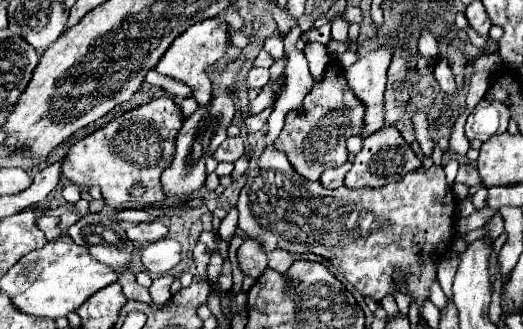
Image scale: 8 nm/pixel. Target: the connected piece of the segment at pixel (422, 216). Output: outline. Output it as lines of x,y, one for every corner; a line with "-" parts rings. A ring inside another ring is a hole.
299,26
291,28
283,38
287,52
287,66
283,70
285,84
267,120
265,148
257,166
247,172
247,182
239,194
239,228
245,236
261,240
267,252
279,246
291,254
311,252
327,258
363,296
371,296
373,300
391,294
391,272
395,266
401,266
403,274
411,274
407,276
407,288
421,306
427,298
429,284
435,280
433,258
443,256
453,240
455,196
445,182
443,166
431,166
427,172
409,172
383,188
359,190
347,186
327,190
319,186
319,182
309,182
299,176
287,156
273,144
283,128
285,114
303,102
313,84
307,60
303,52
295,48
299,38
-
421,254
425,256
423,270
417,268

